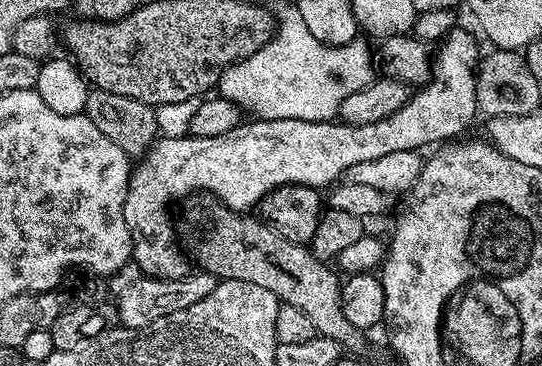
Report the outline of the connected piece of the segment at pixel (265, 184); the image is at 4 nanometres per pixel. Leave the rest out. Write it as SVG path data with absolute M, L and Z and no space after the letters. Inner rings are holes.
M464 27L452 29L443 43L446 45L438 57L436 54L431 79L395 115L387 115L379 123L347 125L336 120L249 119L227 131L227 135L211 139L158 136L132 166L127 199L123 203L123 215L133 240L132 264L137 264L147 277L190 276L190 262L179 244L174 218L169 218L172 201L180 202L194 193L210 193L229 209L249 211L252 205L260 206L261 200L280 185L310 185L320 190L321 185L329 187L340 182L355 163L367 163L394 151L421 151L424 145L436 146L457 139L452 137L459 136L479 113L479 52L476 39Z

